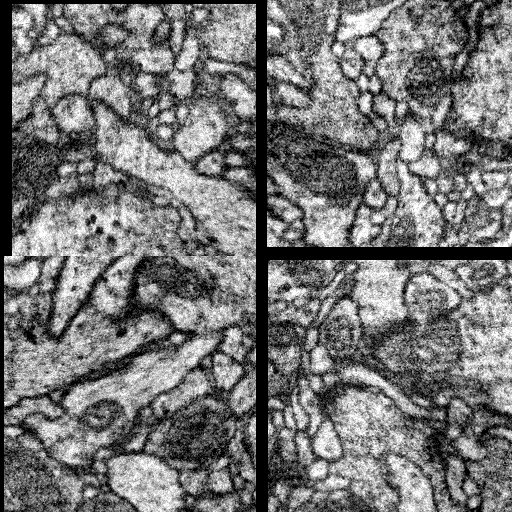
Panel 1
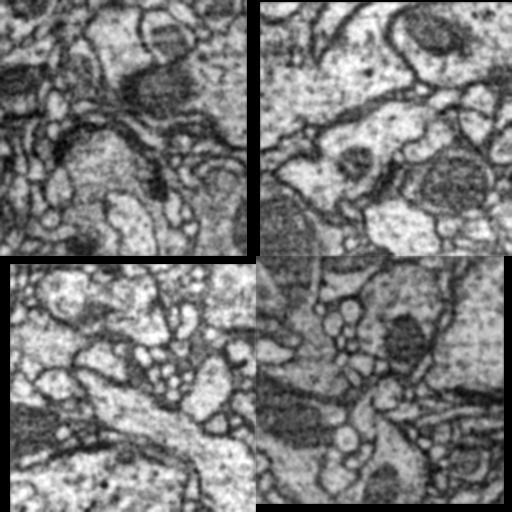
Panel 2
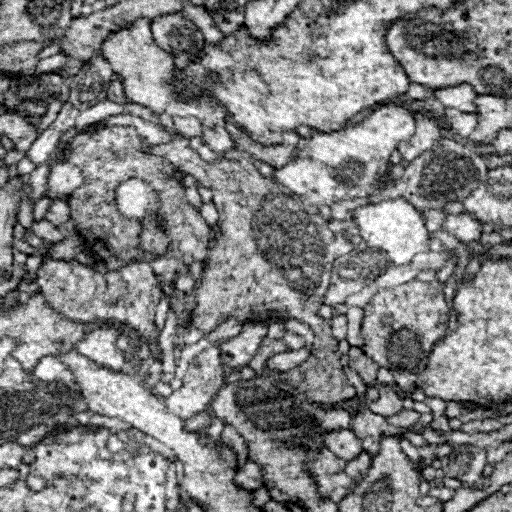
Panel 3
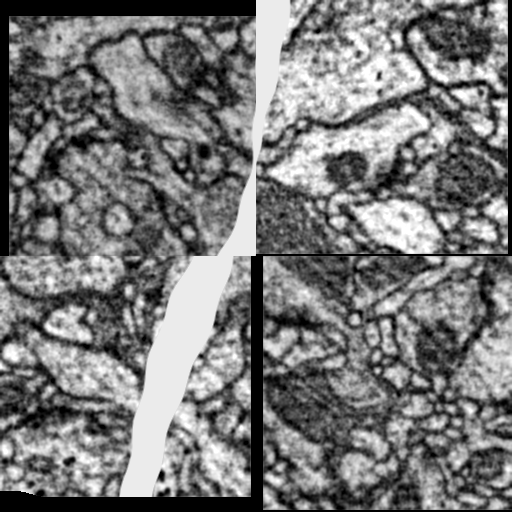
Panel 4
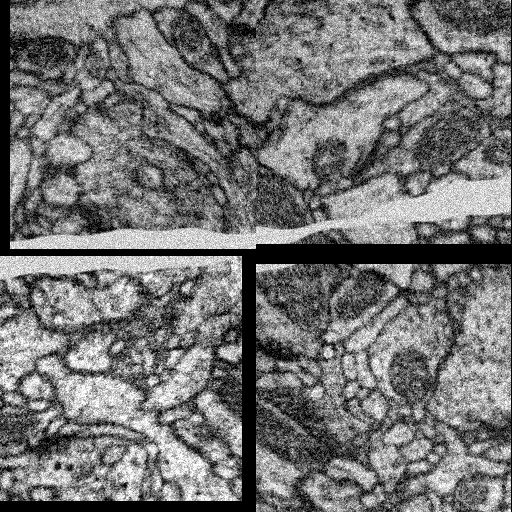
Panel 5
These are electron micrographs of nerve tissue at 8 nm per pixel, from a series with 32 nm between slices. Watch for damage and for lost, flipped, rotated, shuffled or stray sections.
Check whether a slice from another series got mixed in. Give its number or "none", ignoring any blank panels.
none

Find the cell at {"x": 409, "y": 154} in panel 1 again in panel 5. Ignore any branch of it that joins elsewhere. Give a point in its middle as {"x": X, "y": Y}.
{"x": 400, "y": 434}

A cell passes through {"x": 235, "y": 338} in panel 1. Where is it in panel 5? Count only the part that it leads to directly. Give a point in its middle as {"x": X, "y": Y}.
{"x": 478, "y": 64}

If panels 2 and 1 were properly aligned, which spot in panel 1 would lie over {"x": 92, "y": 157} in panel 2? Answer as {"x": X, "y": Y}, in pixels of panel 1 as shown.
{"x": 359, "y": 413}

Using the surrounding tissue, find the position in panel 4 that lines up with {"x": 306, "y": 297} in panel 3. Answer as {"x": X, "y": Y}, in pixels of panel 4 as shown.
{"x": 334, "y": 305}

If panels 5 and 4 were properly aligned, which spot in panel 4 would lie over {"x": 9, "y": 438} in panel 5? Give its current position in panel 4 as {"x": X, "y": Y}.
{"x": 3, "y": 406}

